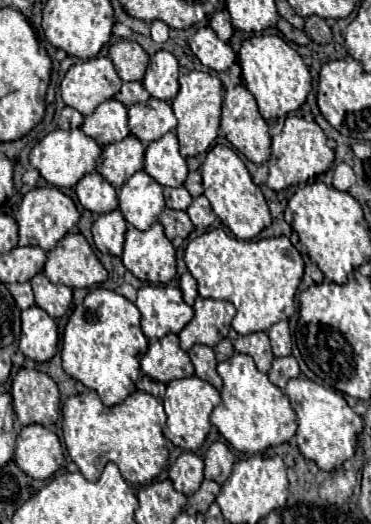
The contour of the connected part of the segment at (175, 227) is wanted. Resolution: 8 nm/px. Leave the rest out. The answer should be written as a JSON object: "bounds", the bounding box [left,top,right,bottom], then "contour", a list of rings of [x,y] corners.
{"bounds":[158,208,194,240],"contour":[[[166,208],[166,210],[160,214],[158,220],[160,220],[160,224],[164,226],[164,232],[166,232],[166,236],[168,236],[170,240],[174,240],[176,236],[188,238],[188,234],[194,230],[188,214],[182,212],[182,210],[170,210],[170,208]]]}

